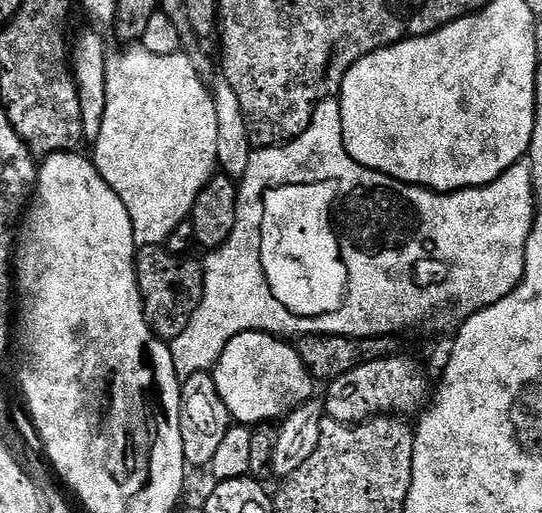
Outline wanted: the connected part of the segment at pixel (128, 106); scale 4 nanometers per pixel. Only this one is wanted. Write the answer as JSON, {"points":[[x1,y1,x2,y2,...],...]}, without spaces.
{"points":[[130,46,122,51,126,52,111,51,106,58,104,122,100,126,98,139,93,141,92,144,92,148,94,148,92,159,95,168,98,169,98,172,104,178,104,182,108,182,110,189,117,194,120,202,124,202,124,206,128,210,128,218,132,218,135,245,157,244,162,246,165,245,168,234,172,234,172,230,176,230,176,226,180,226,180,222,184,222,191,215,197,196,204,190,206,184,209,183,219,167,216,154,216,106,214,105,214,97,207,81,202,80,200,74,196,72,196,67,193,66,186,52,181,50,172,53,171,56,160,57,158,54,149,53,148,50,141,46]]}

